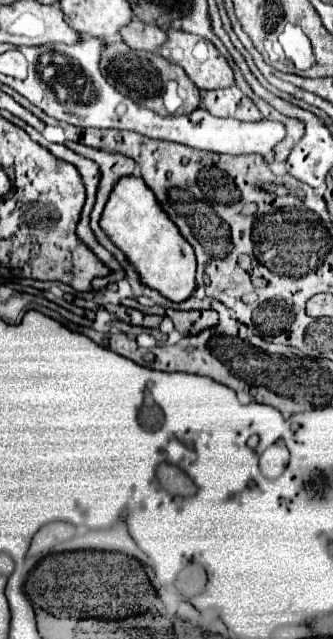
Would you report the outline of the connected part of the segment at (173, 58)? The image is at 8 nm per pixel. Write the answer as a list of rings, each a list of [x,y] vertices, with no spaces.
[[[168,29],[168,41],[160,47],[160,55],[162,55],[164,59],[168,59],[170,63],[180,65],[200,91],[226,89],[226,87],[230,87],[230,85],[236,83],[236,81],[234,81],[234,71],[232,71],[232,67],[228,65],[226,57],[220,55],[220,51],[218,51],[208,39],[204,39],[204,37],[188,35],[188,33],[184,33],[184,31]]]

